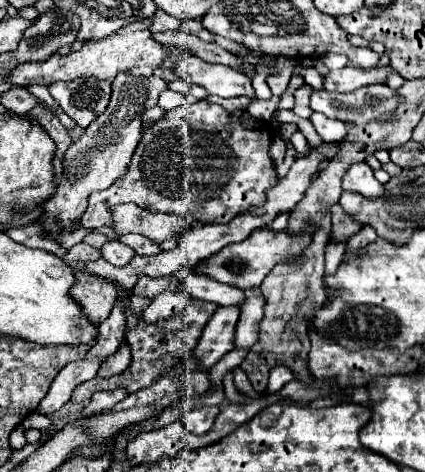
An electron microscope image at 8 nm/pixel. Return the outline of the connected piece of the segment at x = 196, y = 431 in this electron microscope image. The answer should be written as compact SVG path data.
M197 407L181 415L185 429L193 435L205 435L211 427L215 417L219 415L219 407Z

